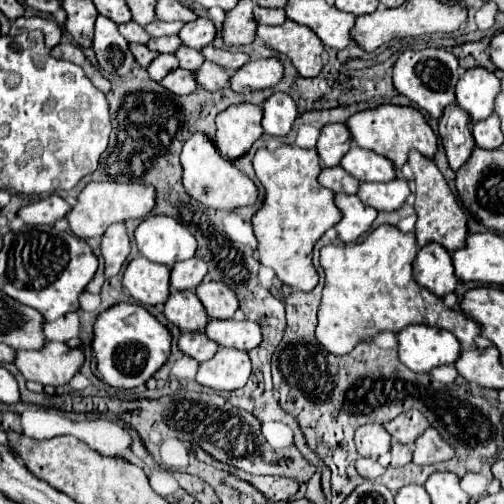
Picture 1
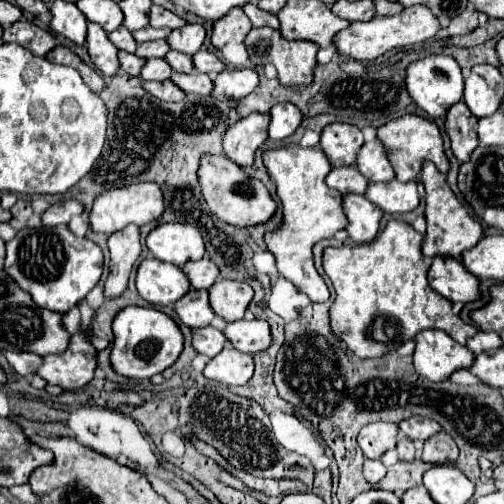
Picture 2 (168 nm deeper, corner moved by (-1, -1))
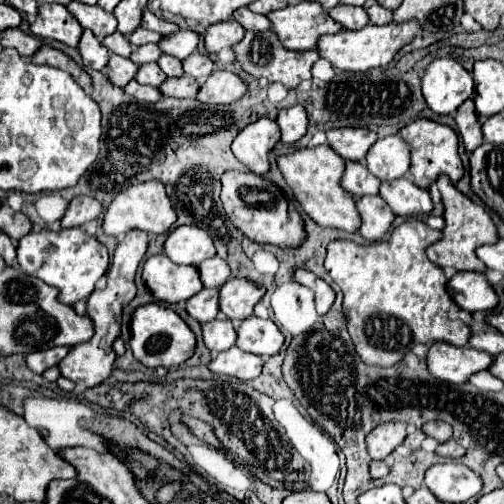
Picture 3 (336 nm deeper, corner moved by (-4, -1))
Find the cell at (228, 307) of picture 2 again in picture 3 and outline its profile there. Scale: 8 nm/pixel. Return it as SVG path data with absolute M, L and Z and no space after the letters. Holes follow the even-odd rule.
M229 279L219 291L219 309L231 321L243 321L253 315L253 307L265 295L265 289L247 279Z

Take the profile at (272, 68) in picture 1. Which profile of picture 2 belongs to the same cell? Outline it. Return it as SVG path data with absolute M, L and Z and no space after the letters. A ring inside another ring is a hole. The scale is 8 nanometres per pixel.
M236 69L222 71L214 77L212 95L218 101L226 99L242 99L258 87L258 73L254 69Z

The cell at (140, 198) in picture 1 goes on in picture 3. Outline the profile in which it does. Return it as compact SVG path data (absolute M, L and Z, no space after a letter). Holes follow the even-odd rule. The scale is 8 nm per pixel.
M147 181L147 183L127 187L125 191L115 195L115 199L111 201L103 217L103 231L113 237L121 237L131 229L141 229L147 233L165 233L175 223L175 217L177 215L165 193L165 185L161 181Z

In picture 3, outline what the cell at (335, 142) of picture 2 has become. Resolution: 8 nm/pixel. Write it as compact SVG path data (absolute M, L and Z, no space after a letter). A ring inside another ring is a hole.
M329 129L327 131L327 143L331 149L335 149L337 155L341 155L345 161L365 161L365 153L369 147L377 141L377 133L369 129Z

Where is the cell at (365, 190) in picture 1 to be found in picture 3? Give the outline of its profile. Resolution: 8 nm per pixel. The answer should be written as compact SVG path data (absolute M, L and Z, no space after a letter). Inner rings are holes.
M407 177L385 181L379 189L381 199L391 207L395 215L425 215L433 209L427 189L413 185Z

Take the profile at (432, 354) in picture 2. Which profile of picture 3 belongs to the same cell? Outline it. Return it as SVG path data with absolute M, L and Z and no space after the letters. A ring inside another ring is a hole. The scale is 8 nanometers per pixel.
M437 341L429 347L427 369L433 377L445 383L465 383L473 373L483 371L491 365L493 357L485 351L471 347L455 347L443 341Z

